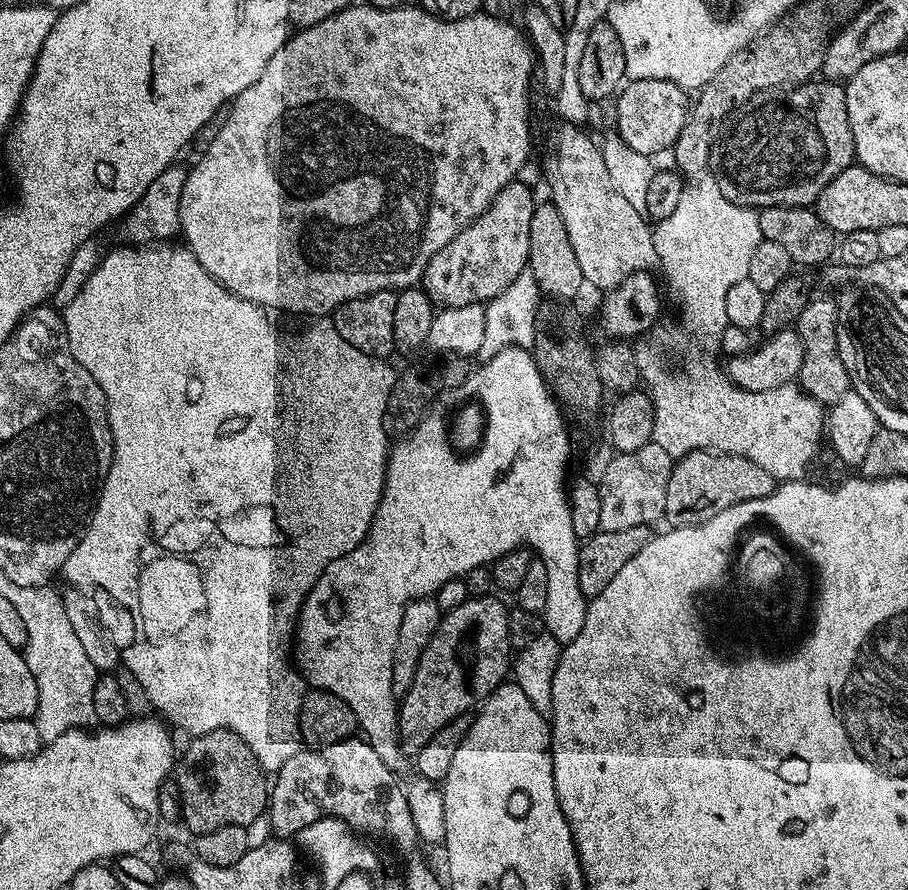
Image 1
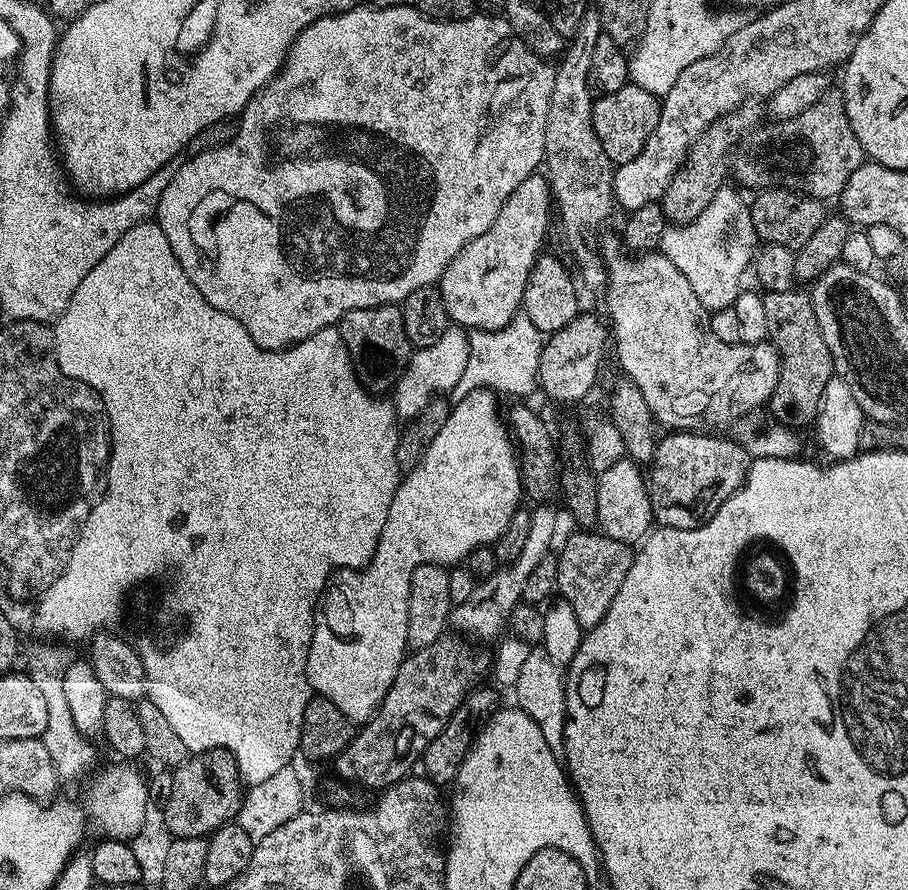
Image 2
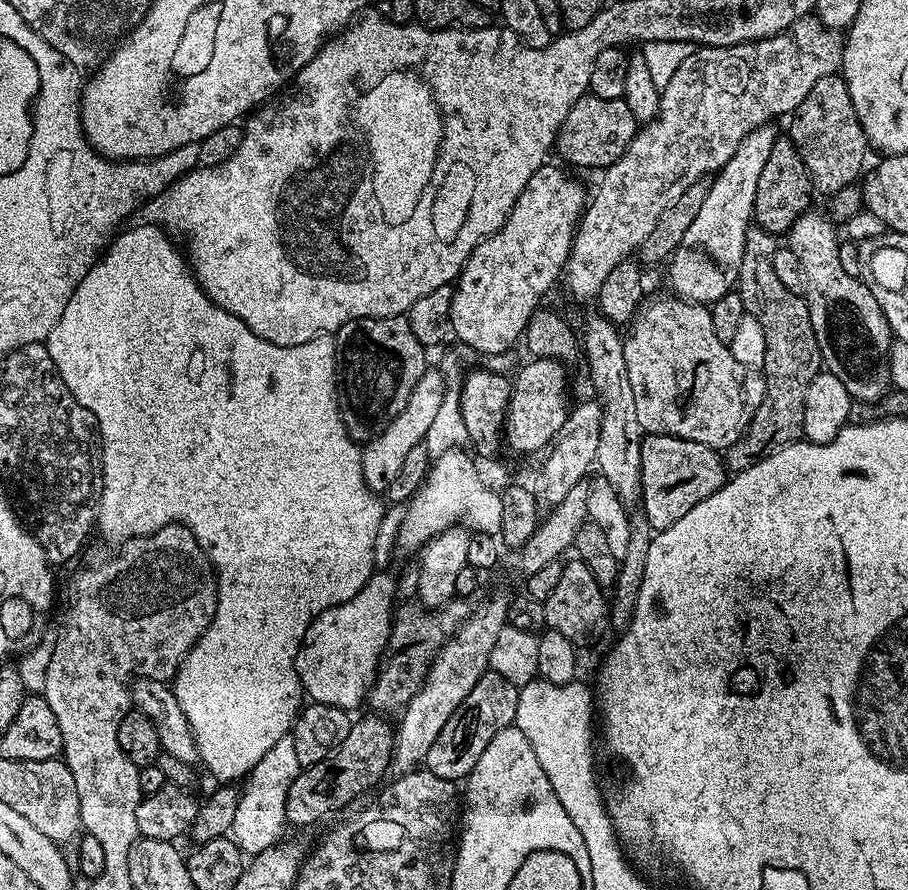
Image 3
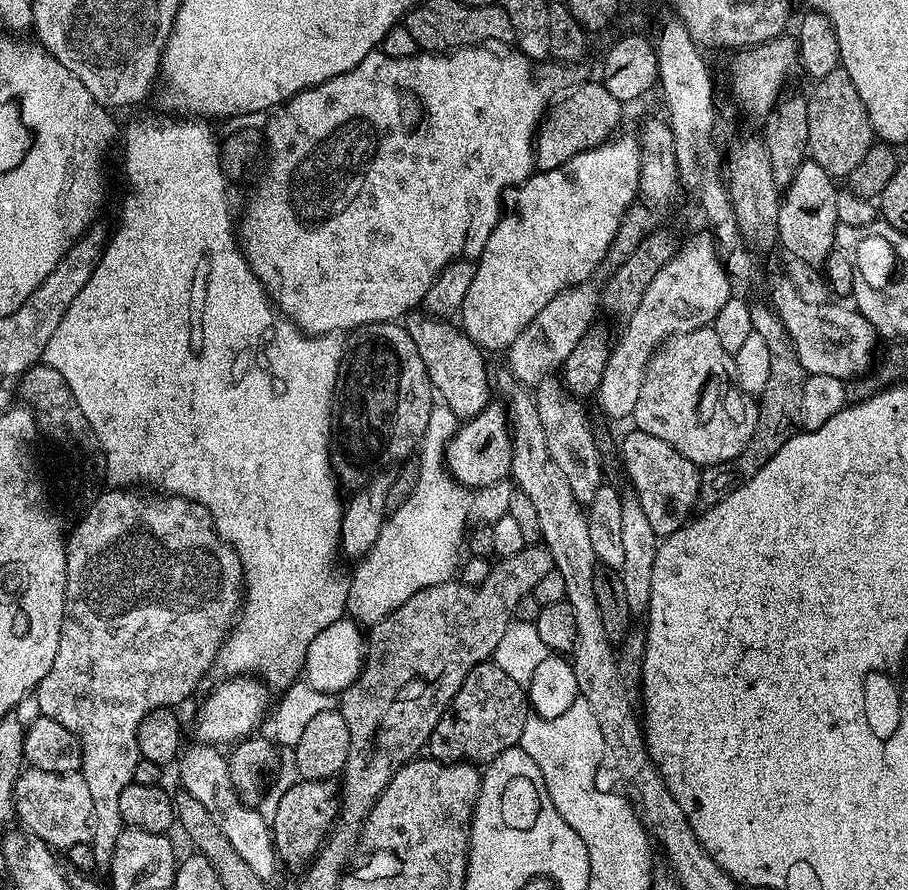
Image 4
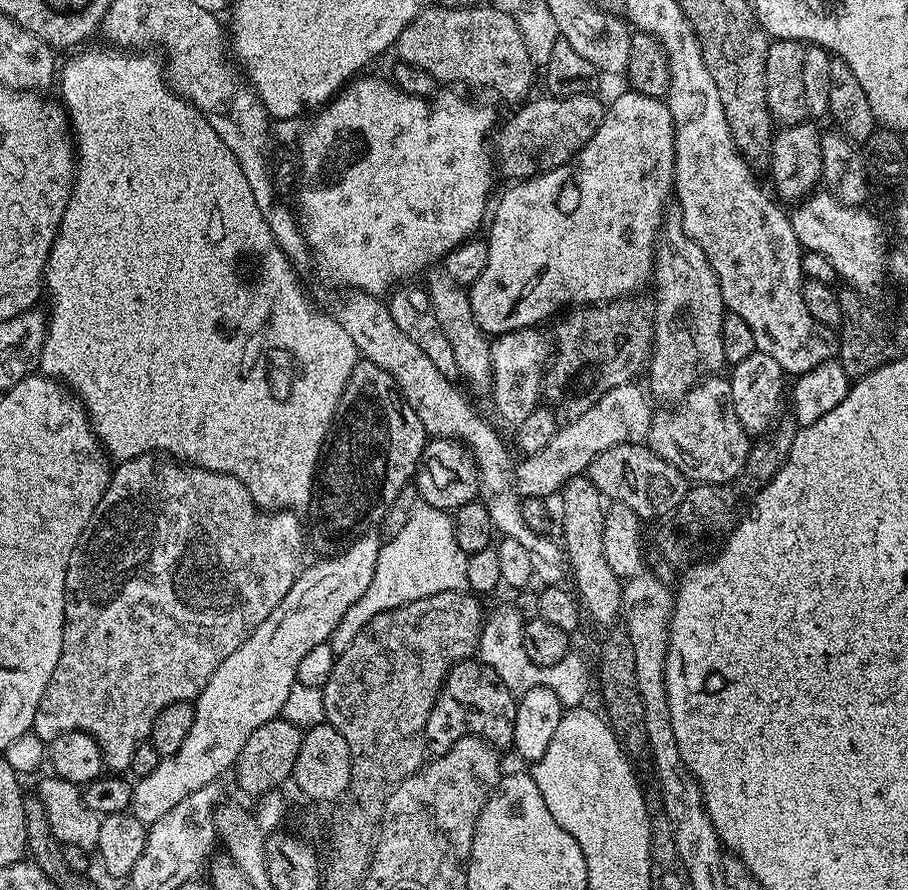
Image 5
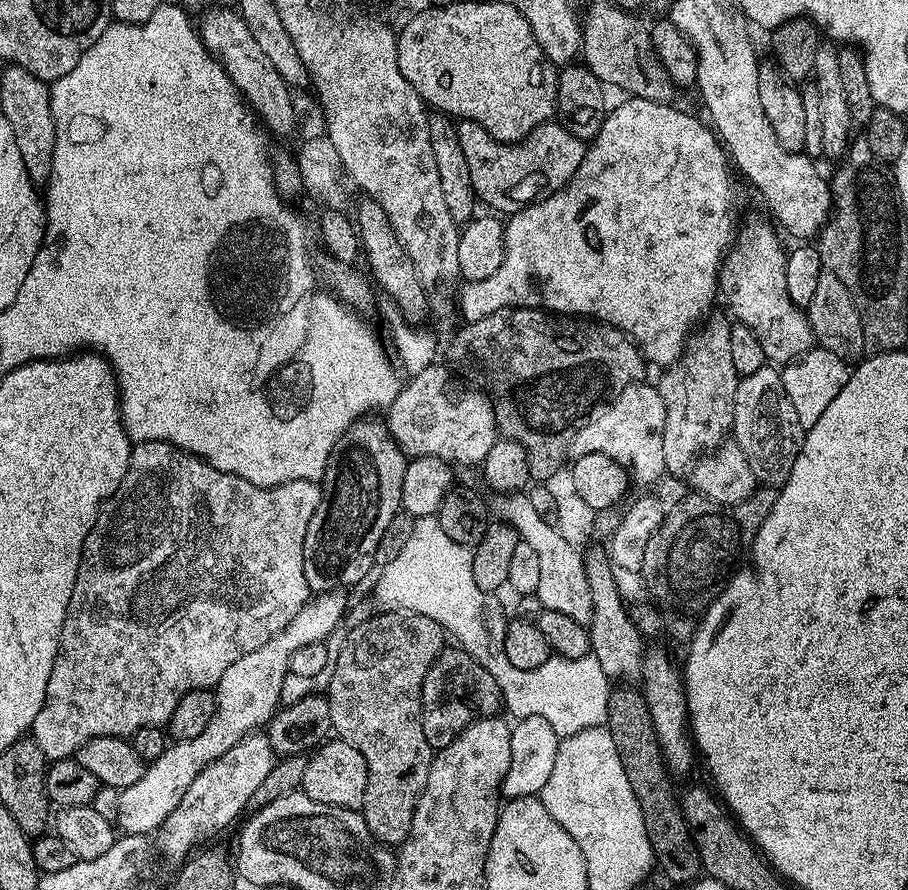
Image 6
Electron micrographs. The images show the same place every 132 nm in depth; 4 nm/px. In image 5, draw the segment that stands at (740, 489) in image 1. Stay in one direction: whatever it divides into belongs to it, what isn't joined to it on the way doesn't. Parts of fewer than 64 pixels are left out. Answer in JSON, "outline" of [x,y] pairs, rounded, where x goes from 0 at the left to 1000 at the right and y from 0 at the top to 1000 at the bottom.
{"outline":[[[713,498],[682,499],[672,501],[672,506],[663,506],[663,510],[659,510],[659,515],[654,515],[645,534],[649,539],[654,542],[654,546],[659,546],[659,551],[663,551],[663,555],[670,557],[671,563],[694,569],[694,573],[698,573],[698,578],[703,578],[706,585],[709,587],[722,583],[726,585],[728,582],[739,580],[760,547],[759,540],[753,538],[753,534],[742,524],[738,524],[738,519],[733,519],[733,515],[719,508]]]}

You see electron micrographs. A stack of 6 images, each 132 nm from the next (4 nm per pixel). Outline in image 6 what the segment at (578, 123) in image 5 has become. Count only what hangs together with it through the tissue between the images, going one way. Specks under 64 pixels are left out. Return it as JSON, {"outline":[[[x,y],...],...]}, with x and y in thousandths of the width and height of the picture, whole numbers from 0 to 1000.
{"outline":[[[507,135],[501,140],[504,153],[504,164],[509,166],[509,174],[513,178],[513,191],[518,196],[520,212],[524,215],[525,226],[530,230],[539,229],[541,237],[546,240],[563,240],[573,238],[583,229],[589,229],[608,217],[619,213],[632,200],[632,196],[641,187],[641,178],[645,170],[644,158],[638,157],[629,149],[626,142],[620,138],[605,137],[595,139],[578,157],[569,162],[550,162],[526,137],[521,135]]]}

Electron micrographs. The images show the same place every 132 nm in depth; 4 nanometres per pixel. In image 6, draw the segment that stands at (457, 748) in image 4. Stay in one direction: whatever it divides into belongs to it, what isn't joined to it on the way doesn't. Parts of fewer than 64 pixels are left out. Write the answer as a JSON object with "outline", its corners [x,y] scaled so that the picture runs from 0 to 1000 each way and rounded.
{"outline":[[[493,726],[482,734],[463,776],[465,825],[477,843],[496,838],[513,816],[523,809],[545,806],[552,796],[551,767],[517,733],[506,726]]]}

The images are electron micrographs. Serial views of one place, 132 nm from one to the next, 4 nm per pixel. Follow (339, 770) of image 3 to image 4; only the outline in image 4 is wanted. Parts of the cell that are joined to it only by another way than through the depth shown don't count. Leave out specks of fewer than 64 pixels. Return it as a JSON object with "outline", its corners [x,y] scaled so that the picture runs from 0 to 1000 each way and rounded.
{"outline":[[[331,876],[315,887],[306,898],[302,919],[297,922],[300,948],[304,961],[317,971],[335,971],[351,957],[374,910],[372,881],[363,876]]]}

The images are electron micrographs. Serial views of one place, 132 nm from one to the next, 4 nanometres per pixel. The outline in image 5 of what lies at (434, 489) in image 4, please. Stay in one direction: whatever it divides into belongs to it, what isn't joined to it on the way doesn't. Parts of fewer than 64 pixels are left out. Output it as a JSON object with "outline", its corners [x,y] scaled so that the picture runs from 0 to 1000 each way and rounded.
{"outline":[[[460,564],[452,573],[452,582],[442,598],[433,607],[423,607],[416,622],[416,636],[412,636],[412,649],[403,658],[403,667],[377,690],[377,699],[366,709],[363,727],[373,735],[390,721],[390,712],[416,690],[444,679],[469,672],[483,665],[510,665],[515,661],[513,654],[513,631],[515,625],[504,613],[500,604],[498,581],[490,572],[479,571]]]}

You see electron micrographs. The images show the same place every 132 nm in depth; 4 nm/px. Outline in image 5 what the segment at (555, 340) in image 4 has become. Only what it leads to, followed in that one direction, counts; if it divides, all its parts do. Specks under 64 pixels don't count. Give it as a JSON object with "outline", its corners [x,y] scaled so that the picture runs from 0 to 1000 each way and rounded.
{"outline":[[[594,367],[576,369],[569,373],[554,373],[552,378],[541,383],[542,389],[542,434],[540,444],[546,453],[546,463],[563,479],[570,479],[579,469],[586,466],[586,462],[593,457],[599,440],[599,420],[606,408],[606,401],[610,394],[610,387],[595,374]]]}

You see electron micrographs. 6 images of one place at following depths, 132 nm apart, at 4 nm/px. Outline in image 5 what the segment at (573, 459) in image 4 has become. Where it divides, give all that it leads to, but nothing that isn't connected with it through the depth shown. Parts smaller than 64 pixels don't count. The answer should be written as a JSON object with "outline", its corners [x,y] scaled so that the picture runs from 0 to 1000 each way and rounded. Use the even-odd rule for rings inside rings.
{"outline":[[[646,534],[633,535],[619,549],[621,557],[621,581],[616,581],[615,593],[621,597],[619,615],[624,635],[628,637],[628,649],[634,654],[632,663],[637,669],[642,691],[656,701],[674,703],[684,696],[687,682],[687,662],[685,654],[672,640],[667,633],[667,622],[663,610],[663,596],[667,591],[671,560],[654,546]],[[631,645],[631,647],[630,647]],[[678,697],[678,698],[677,698]]]}

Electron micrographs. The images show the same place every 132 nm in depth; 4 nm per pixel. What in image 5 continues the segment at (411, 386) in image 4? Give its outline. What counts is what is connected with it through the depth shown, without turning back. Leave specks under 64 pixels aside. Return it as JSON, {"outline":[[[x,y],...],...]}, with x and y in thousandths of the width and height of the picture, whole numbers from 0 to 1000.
{"outline":[[[393,403],[381,429],[381,438],[377,438],[363,493],[350,526],[350,556],[346,562],[348,581],[344,584],[344,593],[341,589],[343,615],[345,611],[354,626],[365,625],[401,599],[411,597],[422,585],[434,560],[438,560],[441,552],[457,536],[472,493],[471,484],[465,479],[465,470],[460,470],[458,462],[446,454],[432,421],[407,404]]]}

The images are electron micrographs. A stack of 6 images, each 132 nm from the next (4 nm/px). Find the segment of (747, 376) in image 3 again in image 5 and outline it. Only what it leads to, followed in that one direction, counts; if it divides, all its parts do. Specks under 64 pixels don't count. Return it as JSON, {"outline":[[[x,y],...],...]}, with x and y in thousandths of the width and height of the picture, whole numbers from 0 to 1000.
{"outline":[[[776,425],[761,436],[752,449],[743,455],[741,465],[737,472],[719,471],[714,484],[713,498],[719,508],[724,508],[738,524],[742,524],[753,534],[753,538],[768,544],[802,544],[811,538],[822,524],[826,491],[819,480],[813,474],[811,462],[806,460],[806,433],[801,426]]]}

